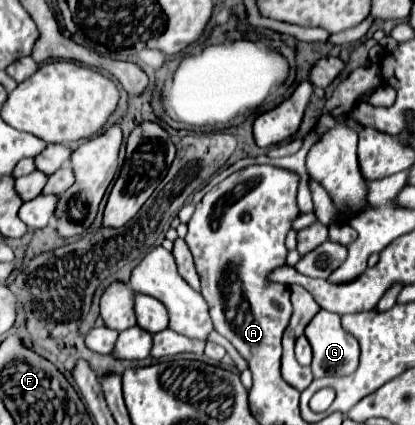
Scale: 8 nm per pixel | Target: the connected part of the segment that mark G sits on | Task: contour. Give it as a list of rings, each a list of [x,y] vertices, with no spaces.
[[[320,310],[310,324],[306,326],[306,338],[314,350],[312,358],[312,374],[314,378],[324,378],[324,376],[350,376],[358,368],[358,358],[360,358],[360,346],[358,340],[354,340],[352,334],[348,334],[342,324],[340,316],[328,310]]]

